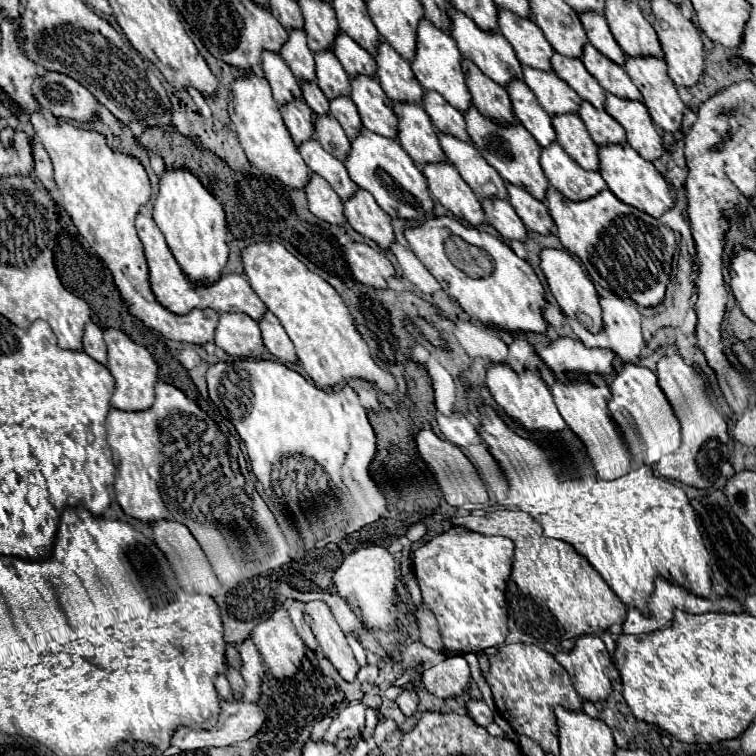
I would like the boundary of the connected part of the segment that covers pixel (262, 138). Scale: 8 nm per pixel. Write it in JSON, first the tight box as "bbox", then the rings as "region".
{"bbox":[227,71,311,189],"region":[[[249,71],[245,77],[235,79],[231,83],[227,109],[229,109],[231,123],[235,125],[239,143],[241,143],[247,159],[251,161],[251,165],[255,165],[257,169],[261,169],[263,173],[267,173],[271,177],[277,177],[281,183],[291,185],[293,189],[307,185],[311,171],[305,165],[305,161],[301,159],[287,127],[281,119],[279,107],[271,95],[271,87],[265,77],[259,77],[253,71]]]}

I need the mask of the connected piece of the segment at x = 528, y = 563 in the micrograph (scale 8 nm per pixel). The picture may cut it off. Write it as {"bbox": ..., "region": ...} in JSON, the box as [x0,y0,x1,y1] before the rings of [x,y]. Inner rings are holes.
{"bbox":[453,509,627,643],"region":[[[497,509],[481,517],[457,517],[453,519],[453,525],[483,535],[503,535],[515,543],[513,573],[507,583],[509,635],[505,643],[561,643],[579,635],[605,631],[611,625],[625,621],[627,607],[593,565],[579,555],[573,545],[545,537],[541,525],[529,513]]]}

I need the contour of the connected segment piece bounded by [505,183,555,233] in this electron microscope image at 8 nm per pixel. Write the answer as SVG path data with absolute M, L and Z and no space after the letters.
M505 183L505 185L507 185L509 203L513 205L515 213L521 217L521 221L525 223L525 227L529 231L555 233L555 223L553 223L543 201L537 201L523 187L517 187L517 185L511 185L511 183Z

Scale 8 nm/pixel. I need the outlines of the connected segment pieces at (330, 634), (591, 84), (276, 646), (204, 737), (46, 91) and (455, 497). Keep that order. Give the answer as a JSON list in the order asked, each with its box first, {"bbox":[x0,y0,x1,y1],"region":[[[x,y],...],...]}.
[{"bbox":[305,601,359,681],"region":[[[311,601],[305,605],[305,621],[309,623],[323,655],[333,663],[333,667],[339,671],[339,675],[345,681],[353,681],[359,665],[353,657],[351,647],[347,645],[347,639],[337,625],[331,609],[323,601]]]},{"bbox":[551,51,605,109],"region":[[[557,51],[551,57],[551,67],[553,71],[571,87],[575,89],[575,93],[589,101],[593,107],[603,109],[605,105],[605,89],[597,83],[597,79],[585,69],[585,65],[581,63],[581,59],[573,59],[573,57],[565,57],[559,55]]]},{"bbox":[251,607,305,679],"region":[[[283,607],[259,623],[251,637],[275,679],[285,679],[297,673],[301,659],[305,657],[305,643],[297,635],[291,617]]]},{"bbox":[171,701,265,749],"region":[[[231,701],[221,705],[219,721],[213,729],[179,727],[171,737],[171,745],[177,749],[203,749],[203,747],[227,747],[253,737],[265,723],[265,713],[253,703]]]},{"bbox":[33,71,99,121],"region":[[[55,71],[37,79],[33,95],[43,109],[61,119],[89,121],[99,113],[99,101],[81,83]]]},{"bbox":[415,429,489,511],"region":[[[421,429],[415,437],[415,443],[417,443],[421,459],[425,461],[429,471],[435,475],[435,481],[439,483],[439,489],[443,491],[443,497],[451,507],[461,507],[461,509],[471,511],[471,509],[483,509],[489,503],[487,489],[485,489],[477,469],[473,467],[473,463],[463,455],[463,451],[457,445],[437,437],[431,429]]]}]

